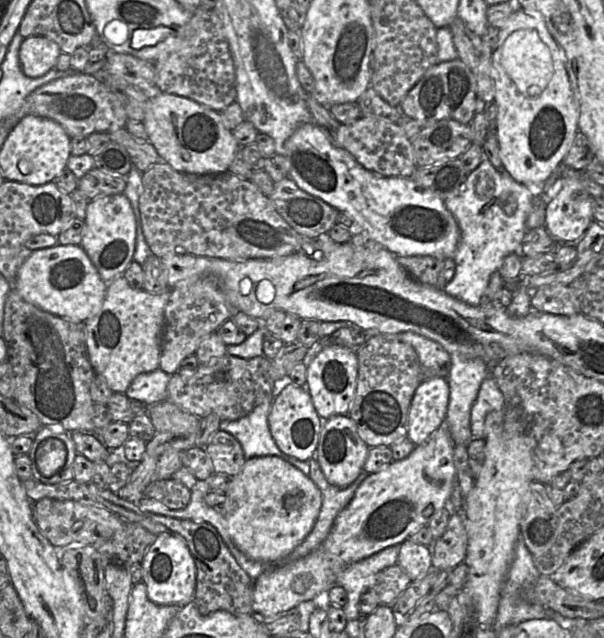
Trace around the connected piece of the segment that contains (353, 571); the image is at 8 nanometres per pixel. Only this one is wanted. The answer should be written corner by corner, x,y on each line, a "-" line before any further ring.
392,545
392,546
386,547
383,550
365,559
362,559
358,562
350,564
345,569
343,569
341,573
338,575
336,579
336,585
342,586
347,592
347,603
343,607
347,621
354,620
354,619
360,619
361,617
366,617
366,616
361,616
359,612
359,608
358,608
359,598
363,592
370,589
370,587
374,583
374,577
376,576
377,573
379,573
380,571
384,570
387,567
398,564
397,559
398,559
399,548
400,548
399,545

